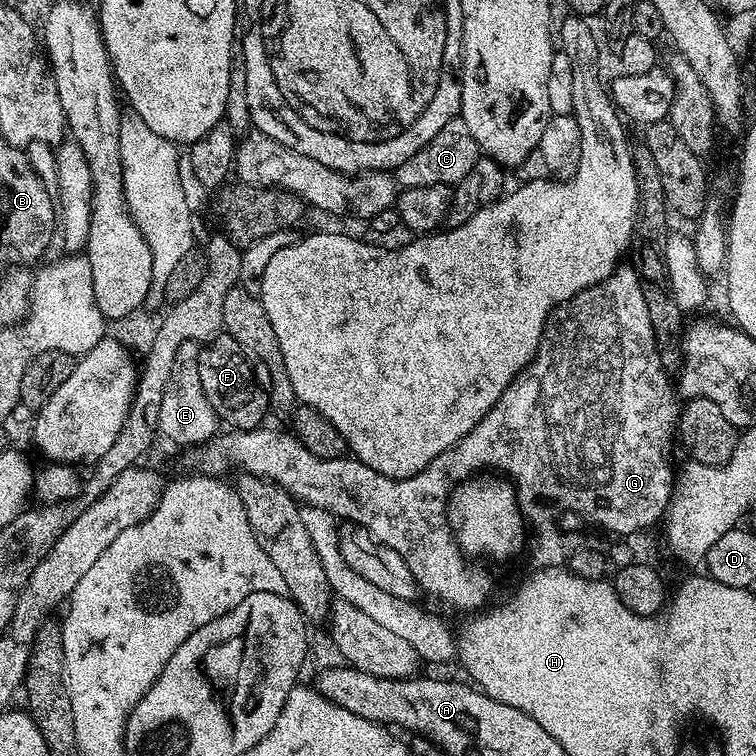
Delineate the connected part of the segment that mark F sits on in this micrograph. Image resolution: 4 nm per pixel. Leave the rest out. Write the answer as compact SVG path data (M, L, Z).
M217 334L201 347L198 358L198 378L202 378L202 390L215 410L217 417L237 432L249 432L251 428L265 423L264 415L269 415L268 393L258 379L258 373L242 346L234 337Z

